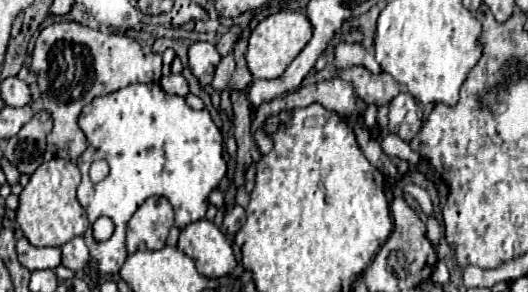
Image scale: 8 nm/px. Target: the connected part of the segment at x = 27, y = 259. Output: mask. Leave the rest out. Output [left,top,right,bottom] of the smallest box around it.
[16,239,62,271]

